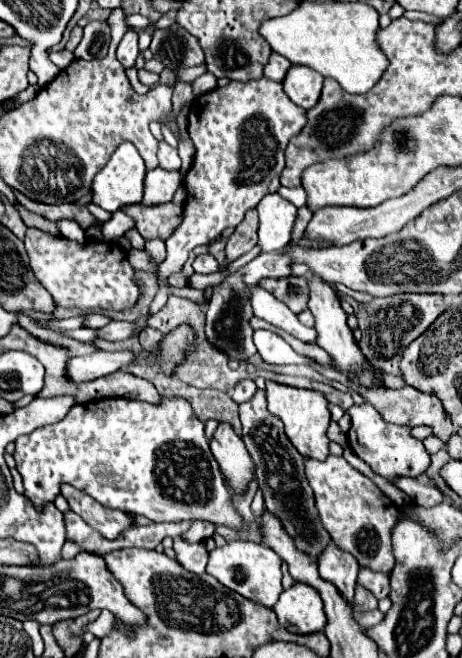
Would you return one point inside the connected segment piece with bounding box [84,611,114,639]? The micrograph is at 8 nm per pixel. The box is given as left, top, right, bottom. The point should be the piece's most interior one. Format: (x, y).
(102, 626)

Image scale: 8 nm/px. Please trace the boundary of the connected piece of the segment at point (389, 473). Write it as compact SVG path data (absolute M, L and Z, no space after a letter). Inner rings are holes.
M354 405L348 415L352 417L352 427L348 431L348 445L356 457L360 457L376 475L388 479L394 483L398 477L420 477L430 467L430 455L426 453L422 441L414 439L410 435L408 427L400 425L388 425L380 415L376 415L376 409L372 405Z

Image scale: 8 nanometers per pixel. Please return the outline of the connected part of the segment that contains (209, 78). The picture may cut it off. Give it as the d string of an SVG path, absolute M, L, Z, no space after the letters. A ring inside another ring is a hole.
M204 73L204 75L201 75L197 79L195 79L192 83L192 90L194 97L199 97L200 95L214 90L217 88L217 81L218 79L214 77L211 73Z

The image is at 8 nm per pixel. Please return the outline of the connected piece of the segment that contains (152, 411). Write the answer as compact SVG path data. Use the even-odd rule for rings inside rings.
M164 397L160 405L130 399L104 399L74 405L62 421L38 427L30 435L18 437L14 459L26 487L26 497L38 511L52 503L60 495L60 487L68 483L110 509L144 515L154 523L202 519L216 527L226 525L238 533L244 529L244 519L234 509L232 495L226 489L218 463L210 453L204 423L196 421L192 407L176 397Z

